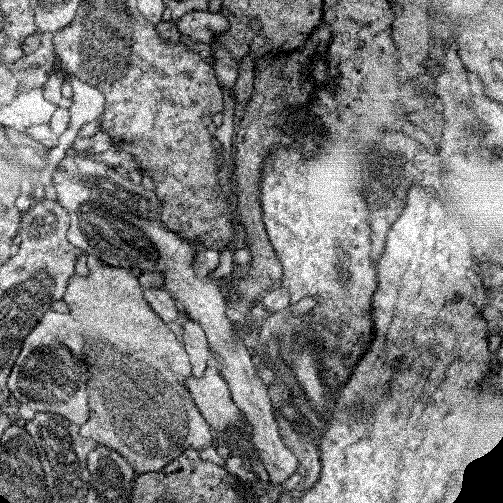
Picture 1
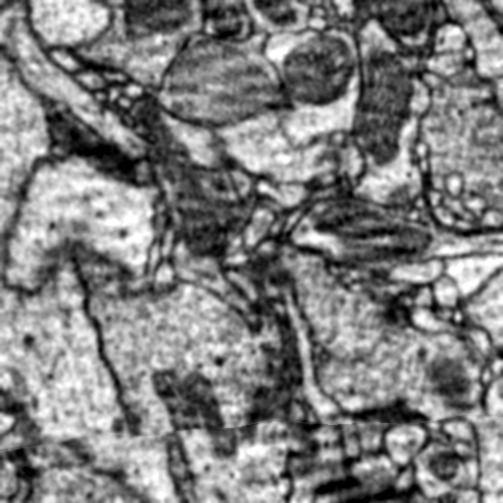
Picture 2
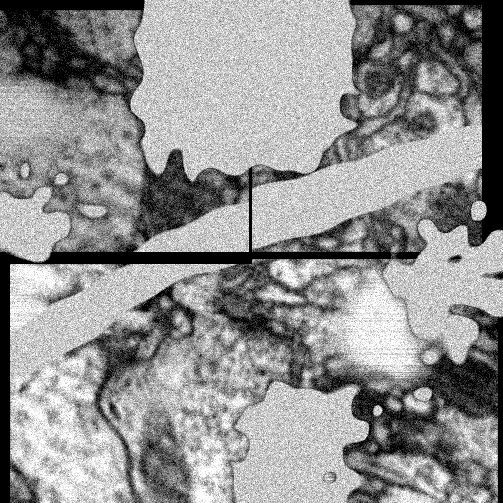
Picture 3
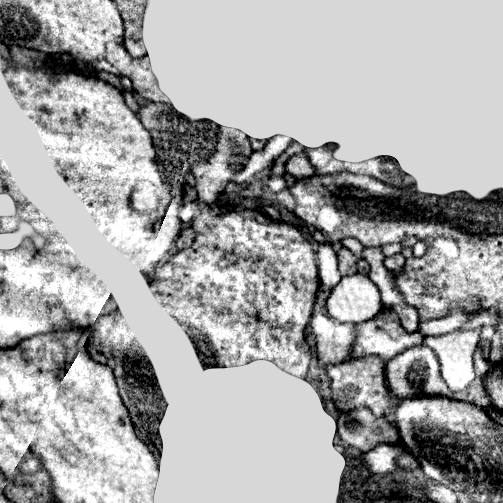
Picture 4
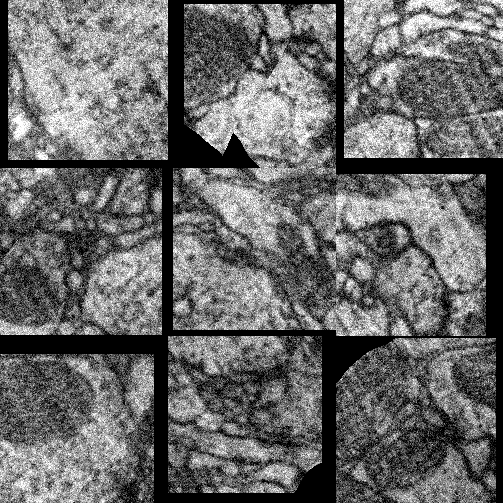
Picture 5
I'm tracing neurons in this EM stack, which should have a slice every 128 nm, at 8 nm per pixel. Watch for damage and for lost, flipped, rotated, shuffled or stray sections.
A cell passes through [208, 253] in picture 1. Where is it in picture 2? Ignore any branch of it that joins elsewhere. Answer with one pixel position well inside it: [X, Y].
[257, 229]

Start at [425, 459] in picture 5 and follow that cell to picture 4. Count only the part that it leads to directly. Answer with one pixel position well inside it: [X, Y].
[360, 382]

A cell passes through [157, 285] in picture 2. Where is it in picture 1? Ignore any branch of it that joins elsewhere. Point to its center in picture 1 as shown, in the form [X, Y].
[274, 302]

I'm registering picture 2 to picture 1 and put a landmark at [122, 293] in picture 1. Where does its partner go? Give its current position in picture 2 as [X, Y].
[305, 172]

